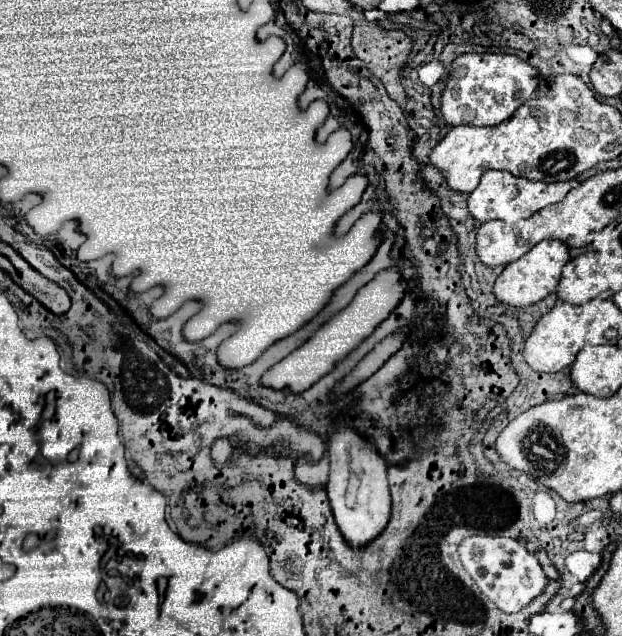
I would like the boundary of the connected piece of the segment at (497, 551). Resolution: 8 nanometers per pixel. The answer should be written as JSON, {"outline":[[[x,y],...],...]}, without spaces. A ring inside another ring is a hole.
{"outline":[[[471,536],[459,546],[459,556],[465,570],[473,576],[481,592],[497,604],[503,612],[519,612],[539,594],[543,594],[549,578],[545,576],[539,560],[521,542],[505,536]]]}

